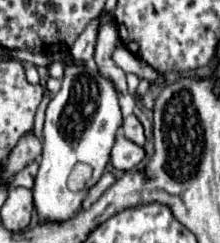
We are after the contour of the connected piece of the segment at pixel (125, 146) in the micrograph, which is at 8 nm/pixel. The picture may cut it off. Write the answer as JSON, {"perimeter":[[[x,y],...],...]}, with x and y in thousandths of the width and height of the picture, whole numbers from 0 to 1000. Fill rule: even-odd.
{"perimeter":[[[545,539],[527,556],[527,588],[509,613],[509,679],[536,704],[591,704],[618,695],[645,663],[655,663],[655,613],[627,605],[618,588],[600,588],[591,572],[564,564],[564,547]]]}

